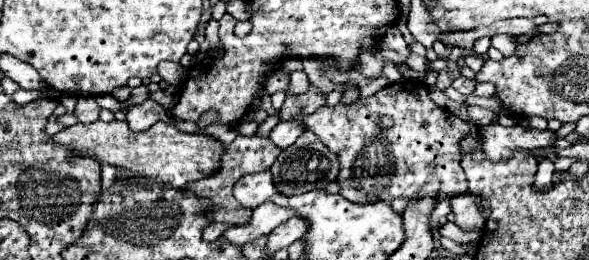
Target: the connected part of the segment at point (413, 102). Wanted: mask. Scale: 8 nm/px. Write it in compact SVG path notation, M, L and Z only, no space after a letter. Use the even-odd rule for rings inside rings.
M398 82L392 86L386 86L384 90L376 92L370 98L358 98L352 104L342 104L338 102L336 106L322 106L318 108L314 114L302 116L302 122L306 124L308 130L312 130L316 136L320 136L320 140L324 142L324 146L328 146L332 152L338 154L340 158L340 172L390 172L390 186L374 186L370 184L366 178L350 178L344 180L342 176L338 178L340 184L340 194L356 204L370 204L370 202L378 202L384 200L388 204L392 204L392 208L396 212L404 212L406 206L410 204L412 196L424 186L424 182L430 176L438 176L442 180L440 190L446 192L446 198L450 198L452 194L460 194L468 190L468 183L465 173L460 168L460 140L464 136L468 136L468 132L472 130L470 124L462 122L458 116L454 116L448 110L438 108L430 96L428 96L428 86L424 82ZM380 116L392 116L394 118L394 126L392 130L380 130L376 126Z

